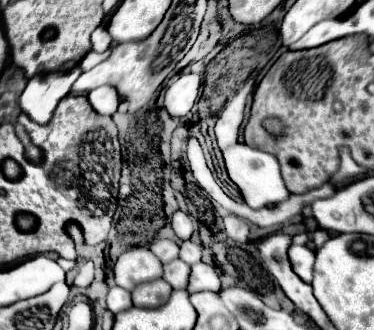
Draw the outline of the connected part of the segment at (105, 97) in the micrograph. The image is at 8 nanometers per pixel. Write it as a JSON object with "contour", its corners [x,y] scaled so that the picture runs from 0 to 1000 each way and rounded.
{"contour":[[[262,261],[262,267],[241,273],[235,303],[241,303],[246,327],[278,352],[299,352],[316,327],[316,309],[321,309],[305,261]]]}

